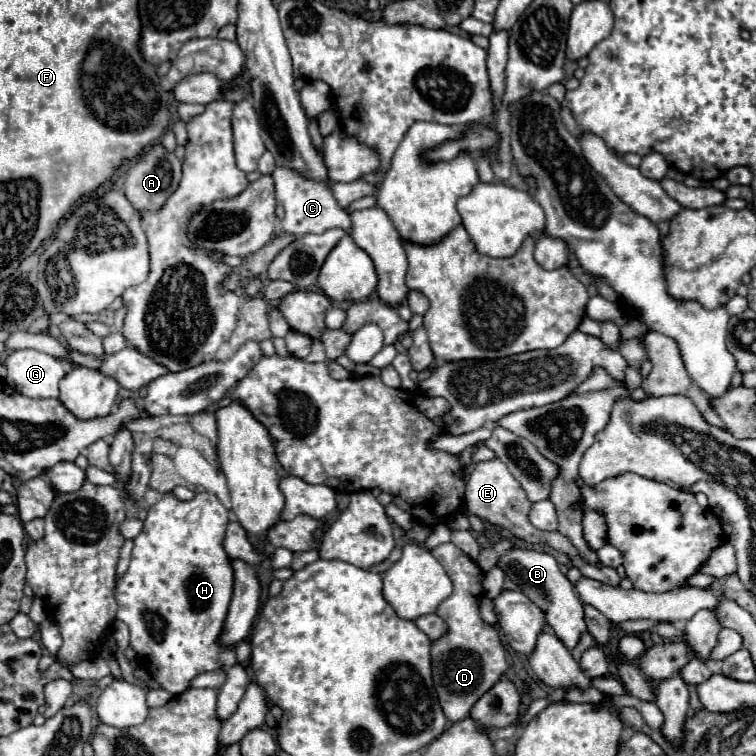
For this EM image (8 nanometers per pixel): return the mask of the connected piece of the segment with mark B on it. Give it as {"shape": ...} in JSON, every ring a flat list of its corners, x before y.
{"shape":[[514,547,496,561,496,567,500,567,506,573,506,577,512,583,516,583,546,613,546,621,554,629,556,637,560,637,560,641,564,641,564,645,568,649,574,649,582,631,586,631,584,607,582,607,578,595,574,593,572,583,562,575,556,559,542,551]]}

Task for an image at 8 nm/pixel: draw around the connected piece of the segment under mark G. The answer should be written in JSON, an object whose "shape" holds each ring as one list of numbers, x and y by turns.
{"shape":[[22,349,12,351,6,359,6,383,18,393,32,399,58,397,58,381,64,377,66,367,52,355]]}

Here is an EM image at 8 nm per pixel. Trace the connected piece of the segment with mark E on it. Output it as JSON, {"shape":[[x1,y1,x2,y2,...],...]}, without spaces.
{"shape":[[498,457,490,459,490,461,480,461,480,463,474,465,474,469,472,469,472,473,470,473,470,479,468,479,468,483,466,483,466,497,464,497,464,499,466,499,468,511,474,513,474,515,478,515,480,519,486,519,486,521,490,521,490,523,494,523,494,525,500,525,500,527,512,531,514,537,524,539,526,543,532,543,532,545,536,545,536,543,548,543,552,549,556,549,556,551,568,555,568,559,572,561,572,565,578,567,584,577,602,581,602,583,606,583,606,585,618,585,620,577,618,577,618,573,616,573,612,567,588,563,588,561,578,553,578,549,572,545,572,541,570,541,568,537,564,537,564,535,558,533,558,531,552,531,552,533,540,531,540,529,536,529,536,527,530,523,528,511,530,511,530,505,532,505,532,503,528,501,524,489,520,489,520,483,510,475,508,467,506,467]]}

